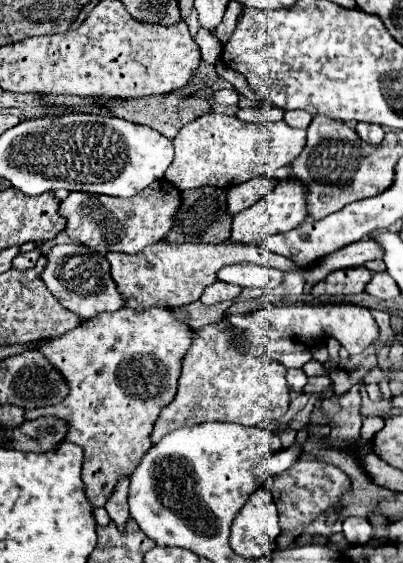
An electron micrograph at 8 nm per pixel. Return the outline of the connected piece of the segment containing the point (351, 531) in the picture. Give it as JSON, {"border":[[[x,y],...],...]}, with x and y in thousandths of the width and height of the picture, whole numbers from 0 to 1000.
{"border":[[[868,917],[854,924],[854,952],[868,966],[908,966],[918,959],[918,927],[913,920]]]}

